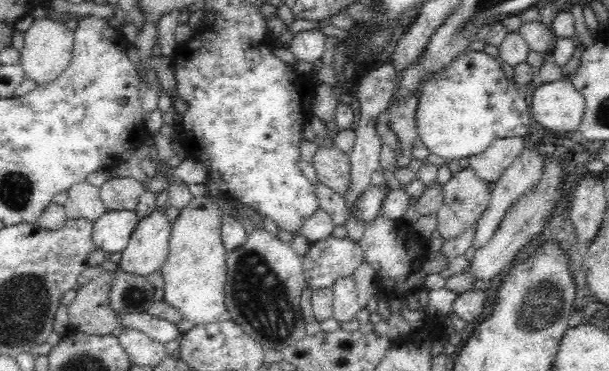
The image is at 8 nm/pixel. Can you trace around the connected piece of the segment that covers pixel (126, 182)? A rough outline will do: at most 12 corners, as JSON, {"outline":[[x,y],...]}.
{"outline":[[111,177],[99,197],[108,210],[135,211],[145,184]]}

